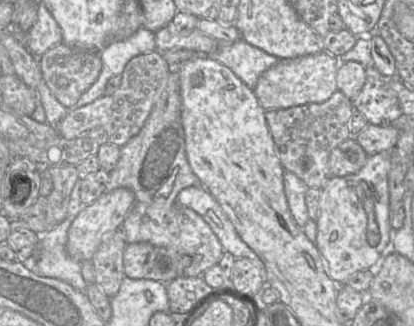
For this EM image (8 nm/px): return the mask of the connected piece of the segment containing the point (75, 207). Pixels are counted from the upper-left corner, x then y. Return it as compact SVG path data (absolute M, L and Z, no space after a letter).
M81 180L76 181L72 190L67 217L42 234L36 257L22 263L39 276L60 279L86 292L88 284L81 272L81 262L70 257L66 250L69 229L84 206L80 196Z

